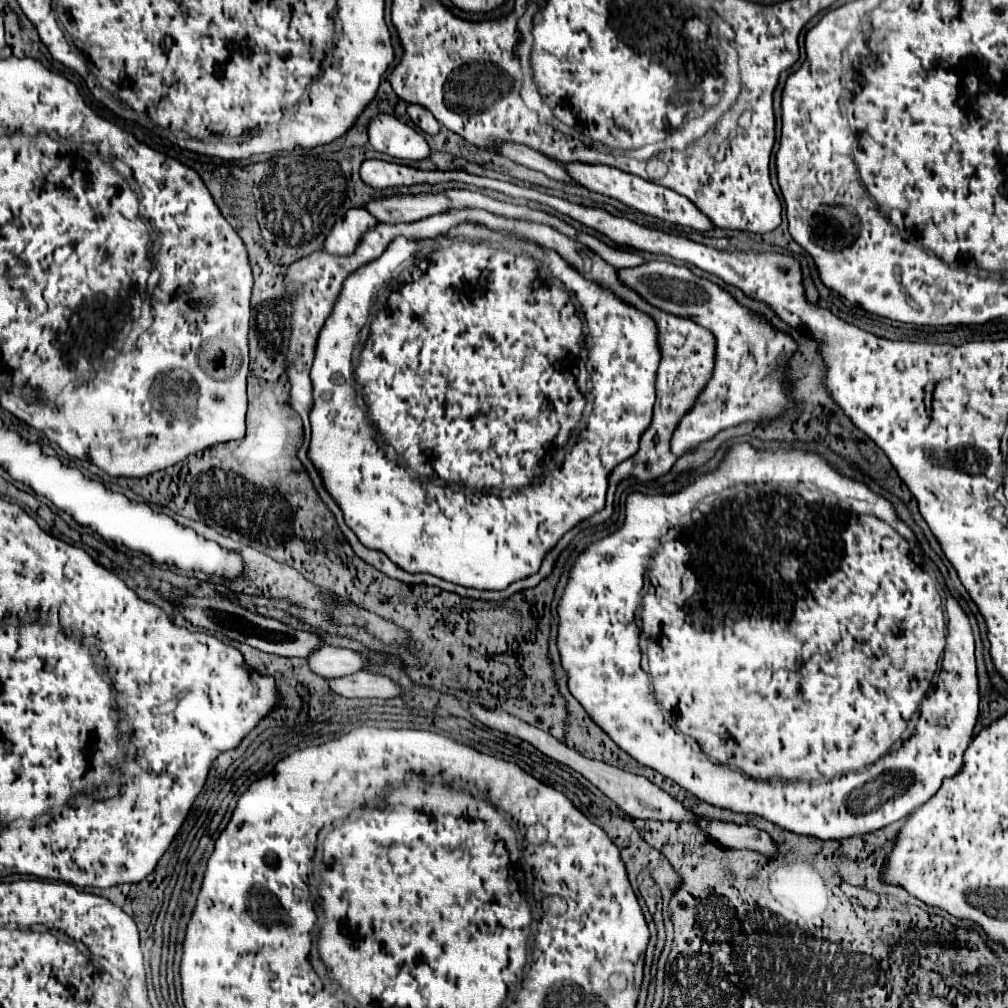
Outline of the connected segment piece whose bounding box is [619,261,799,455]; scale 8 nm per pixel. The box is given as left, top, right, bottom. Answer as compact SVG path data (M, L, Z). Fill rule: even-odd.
M647 261L641 267L619 269L619 277L651 305L699 323L717 339L713 377L697 399L695 407L683 417L673 433L671 451L675 455L693 453L701 443L713 439L723 429L737 427L745 421L765 427L765 419L773 421L779 415L787 415L787 411L795 411L791 389L783 381L783 375L773 371L777 357L789 357L799 349L797 341L787 331L773 327L763 315L739 305L729 291L721 289L709 279L693 275L687 267L667 261Z

